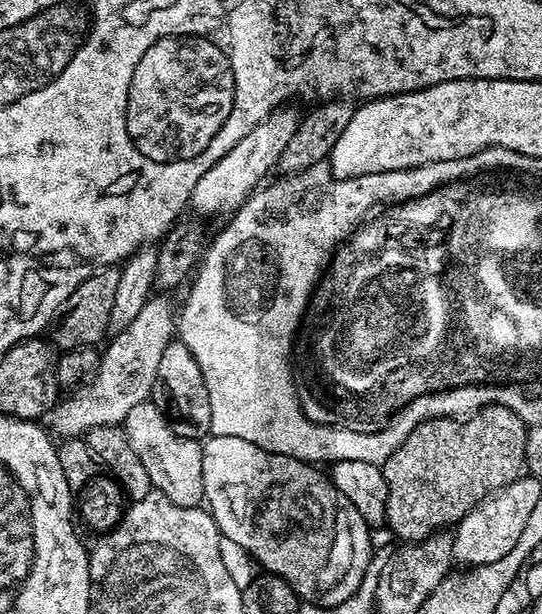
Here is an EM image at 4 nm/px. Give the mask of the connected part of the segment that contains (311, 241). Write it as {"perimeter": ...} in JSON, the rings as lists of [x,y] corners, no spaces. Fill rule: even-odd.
{"perimeter":[[[487,151],[477,152],[468,158],[441,160],[419,168],[364,174],[347,180],[334,179],[325,163],[313,164],[308,170],[283,179],[286,180],[283,183],[259,187],[243,202],[228,230],[209,241],[210,249],[202,260],[202,269],[178,324],[177,335],[196,358],[200,374],[204,374],[212,409],[210,436],[244,438],[244,442],[252,442],[269,452],[280,452],[307,462],[363,459],[364,452],[358,449],[360,437],[353,432],[325,428],[322,423],[307,418],[301,404],[295,404],[290,379],[287,379],[287,340],[294,322],[304,318],[311,301],[310,281],[314,273],[320,272],[319,265],[334,256],[337,244],[348,239],[357,230],[358,223],[366,215],[369,217],[383,200],[401,197],[410,201],[427,194],[427,189],[469,181],[474,178],[470,176],[485,170],[488,157]]]}

